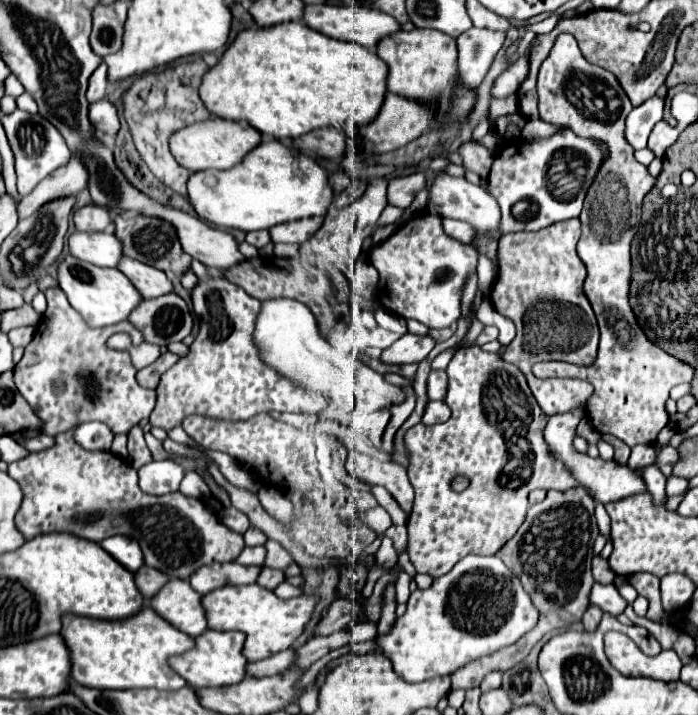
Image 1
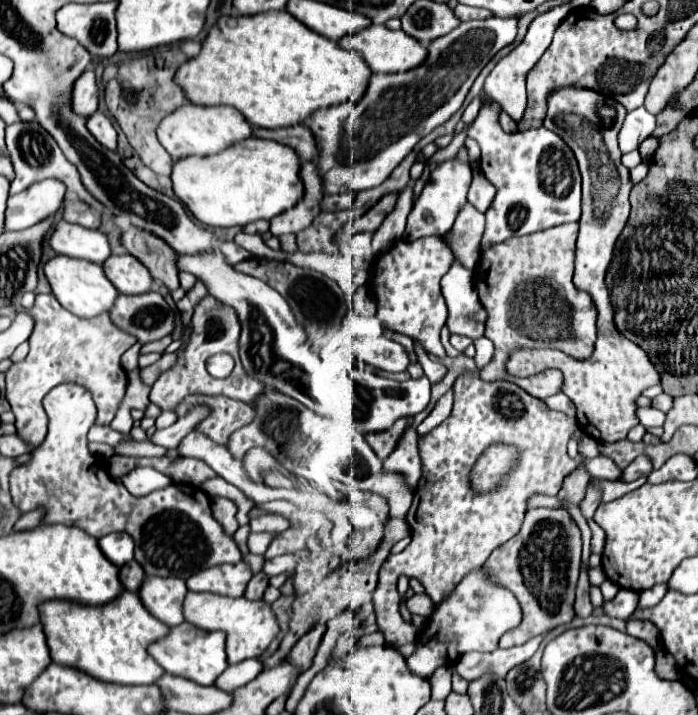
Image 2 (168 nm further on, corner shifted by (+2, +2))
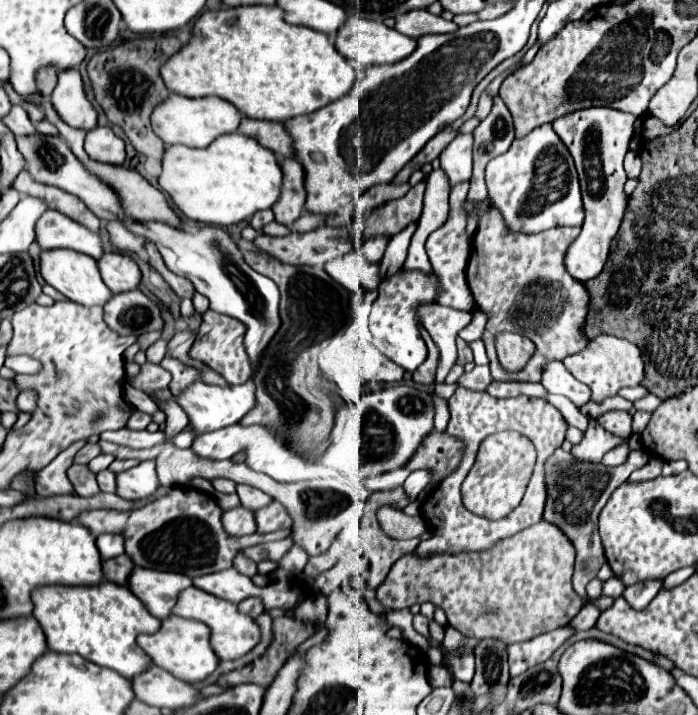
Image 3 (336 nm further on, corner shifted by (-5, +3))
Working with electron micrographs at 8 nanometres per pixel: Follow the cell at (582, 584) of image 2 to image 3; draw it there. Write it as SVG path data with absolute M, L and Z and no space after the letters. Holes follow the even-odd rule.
M644 449L632 451L626 459L626 463L618 467L604 467L602 463L576 463L570 453L556 451L552 459L548 459L546 467L546 479L548 479L548 503L544 509L544 519L550 523L556 523L574 543L576 547L576 573L574 573L574 591L580 595L584 603L588 603L586 585L590 579L596 577L598 569L606 563L604 547L598 535L598 515L606 501L610 499L612 491L618 489L632 471L644 467L648 463L648 455Z

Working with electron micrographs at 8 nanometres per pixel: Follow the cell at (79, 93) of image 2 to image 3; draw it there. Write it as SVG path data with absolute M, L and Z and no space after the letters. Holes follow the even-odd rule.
M78 69L72 71L62 71L58 75L58 85L54 89L54 93L50 95L58 115L70 123L72 127L80 127L80 129L92 129L96 127L96 119L98 113L94 109L94 105L90 103L90 99L86 97L86 89L84 89L84 81Z

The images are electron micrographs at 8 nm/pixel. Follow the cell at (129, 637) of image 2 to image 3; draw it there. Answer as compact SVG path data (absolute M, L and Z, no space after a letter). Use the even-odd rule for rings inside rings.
M104 581L100 587L38 587L32 597L34 617L44 627L52 651L78 653L126 679L138 677L152 665L152 659L138 647L136 637L140 633L156 633L162 621L150 615L128 587L110 581Z

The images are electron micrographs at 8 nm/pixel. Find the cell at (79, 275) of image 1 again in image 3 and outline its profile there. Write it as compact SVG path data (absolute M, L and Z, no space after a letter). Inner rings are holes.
M52 249L52 251L42 251L40 257L40 273L44 277L44 281L48 285L52 285L56 291L60 291L66 299L86 305L86 307L94 307L94 305L106 305L108 299L114 295L106 283L100 277L98 271L98 263L96 259L84 255L84 253L76 253L70 249Z

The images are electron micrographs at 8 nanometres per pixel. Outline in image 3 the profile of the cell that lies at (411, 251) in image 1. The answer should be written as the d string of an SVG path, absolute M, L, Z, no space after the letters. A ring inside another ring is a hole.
M400 269L392 277L384 279L378 287L378 299L374 301L370 315L370 333L374 337L374 345L406 371L414 371L428 357L426 341L420 335L418 307L438 303L436 301L438 295L440 295L440 277L434 271L424 273Z

